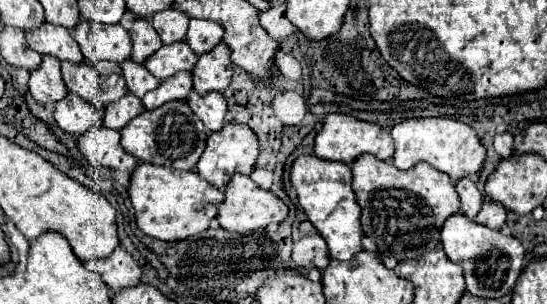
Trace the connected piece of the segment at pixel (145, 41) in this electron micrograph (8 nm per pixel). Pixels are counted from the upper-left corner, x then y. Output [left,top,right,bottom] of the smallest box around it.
[130,18,162,62]

